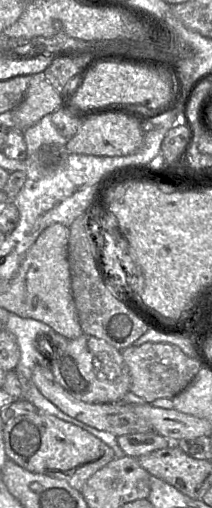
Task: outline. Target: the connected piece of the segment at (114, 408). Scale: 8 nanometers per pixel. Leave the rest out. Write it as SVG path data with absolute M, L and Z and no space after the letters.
M36 364L32 370L32 381L38 390L60 410L88 426L112 433L116 437L128 434L154 432L149 423L134 412L133 405L138 404L129 404L123 401L94 404L79 400L57 382L49 364Z

